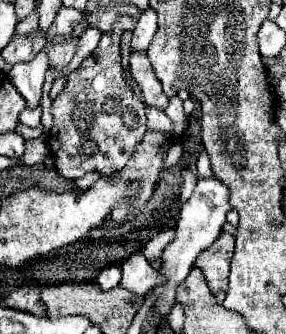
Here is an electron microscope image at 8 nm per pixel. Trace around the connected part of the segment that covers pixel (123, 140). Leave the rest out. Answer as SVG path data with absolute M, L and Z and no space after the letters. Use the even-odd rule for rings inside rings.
M121 16L113 22L113 30L103 34L97 50L81 62L81 66L67 76L65 88L53 100L53 128L49 130L49 150L57 160L57 172L63 178L79 178L87 172L109 176L119 172L135 146L143 140L145 104L135 98L127 80L123 78L119 40L125 30L133 30L137 18Z

